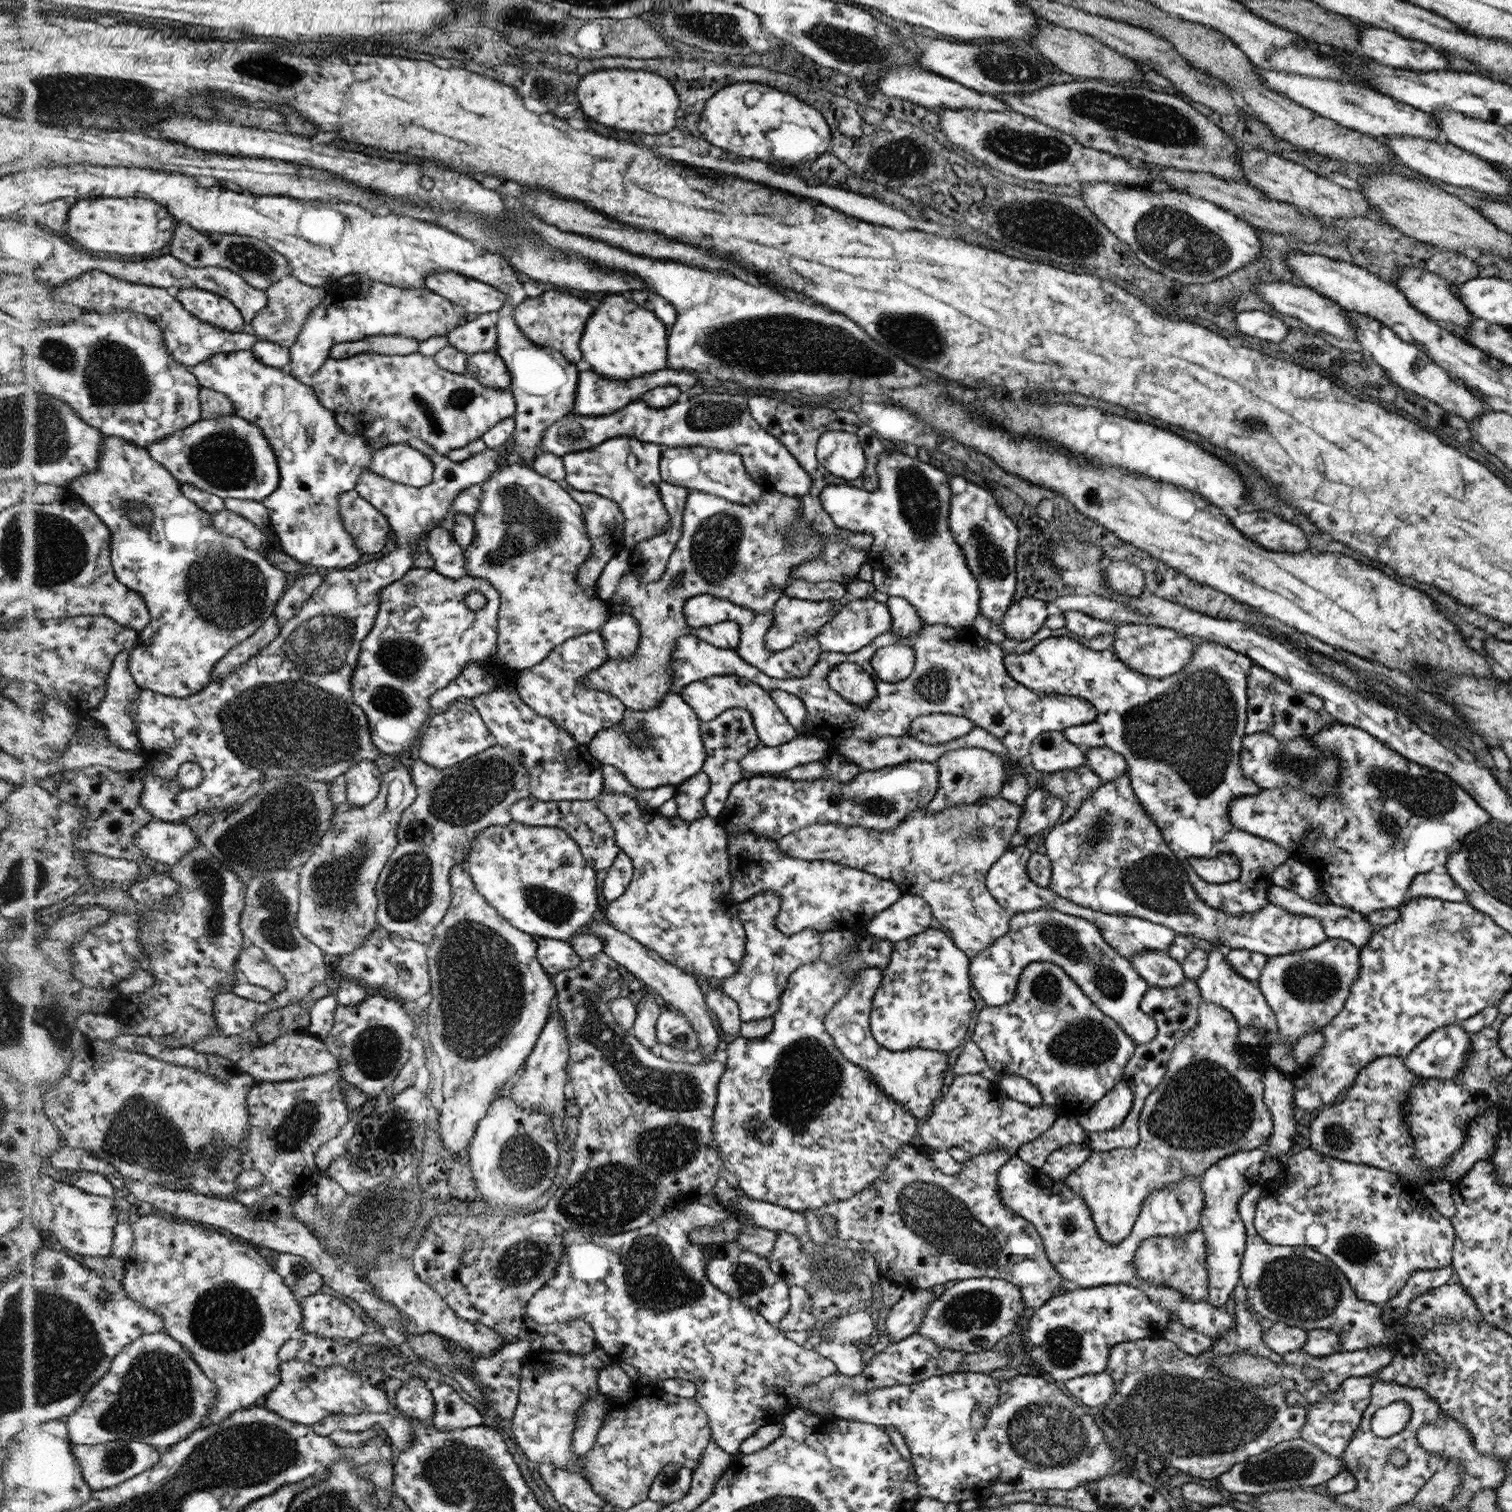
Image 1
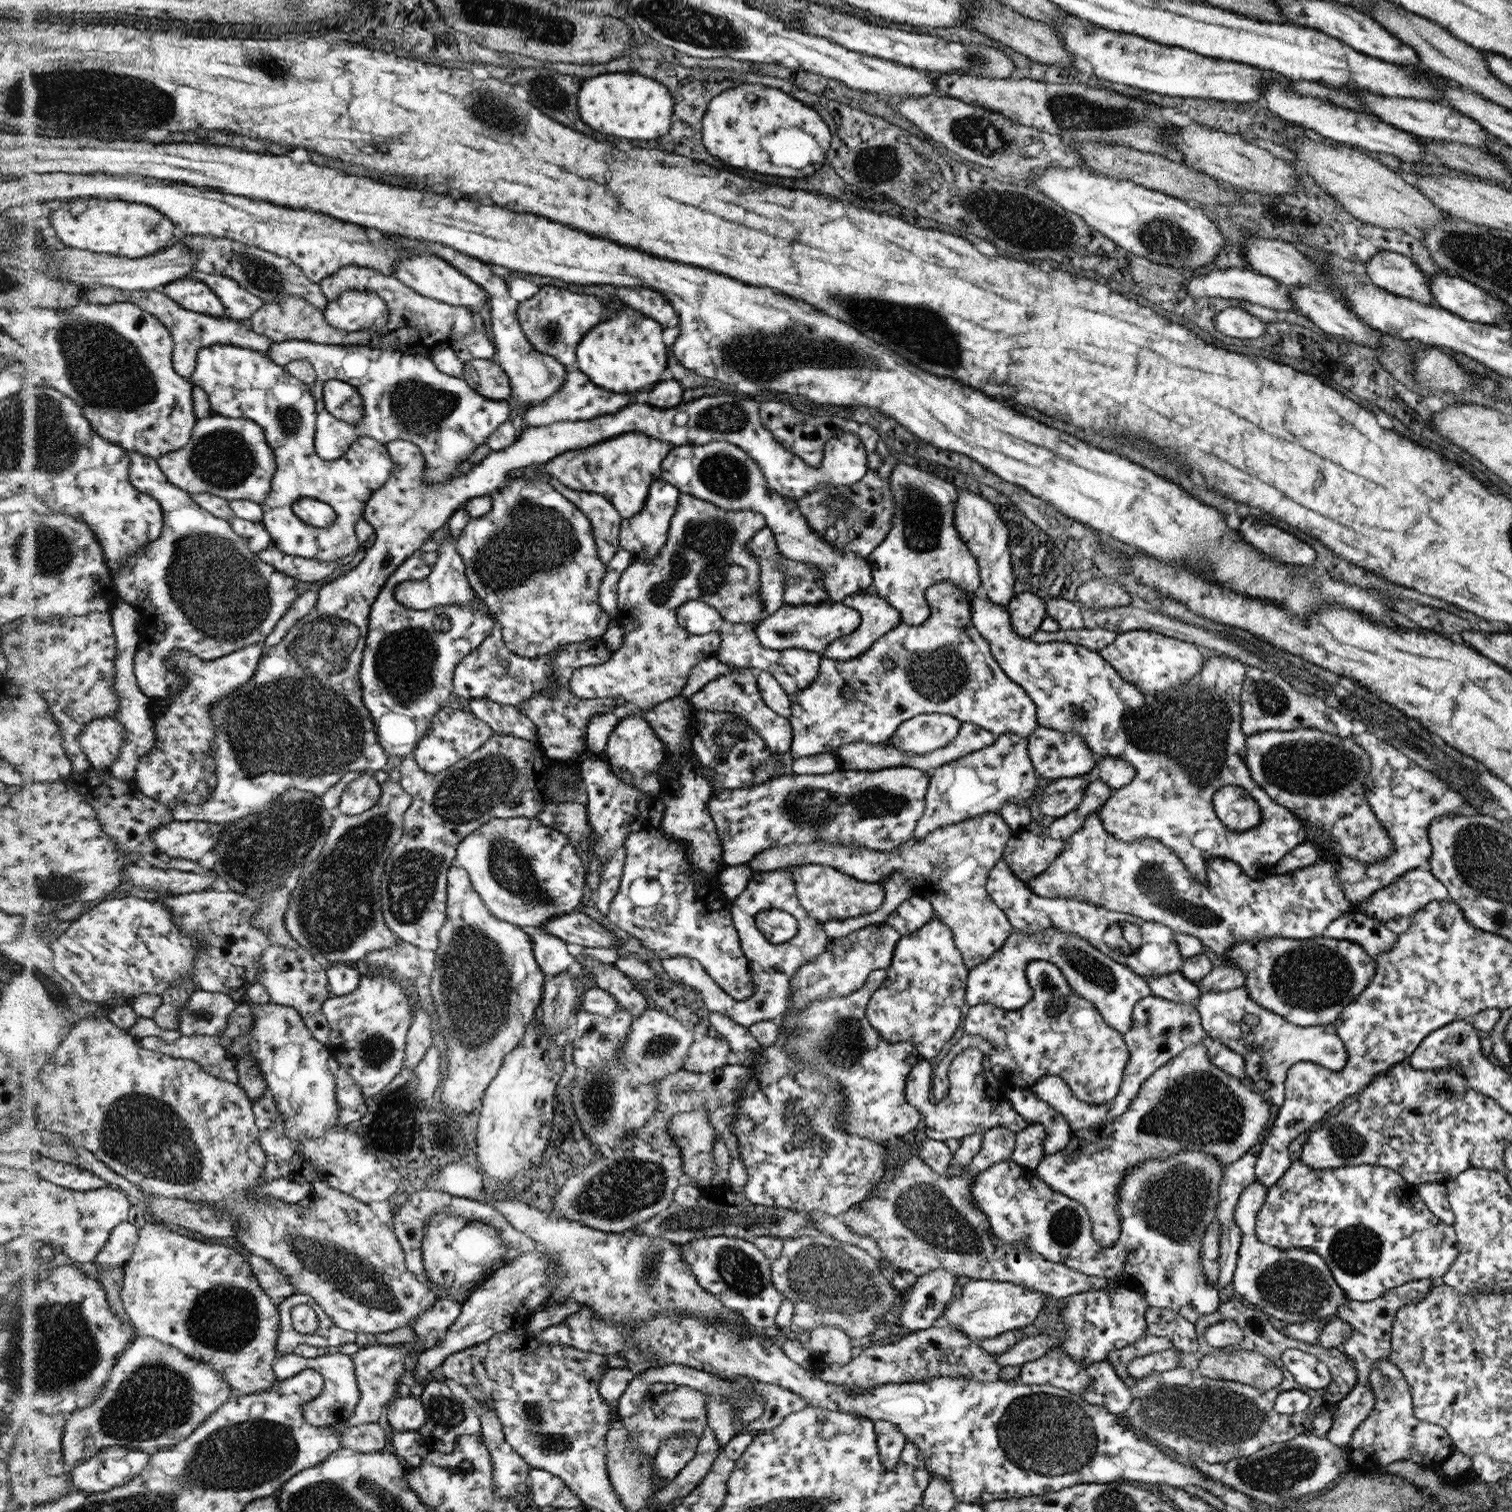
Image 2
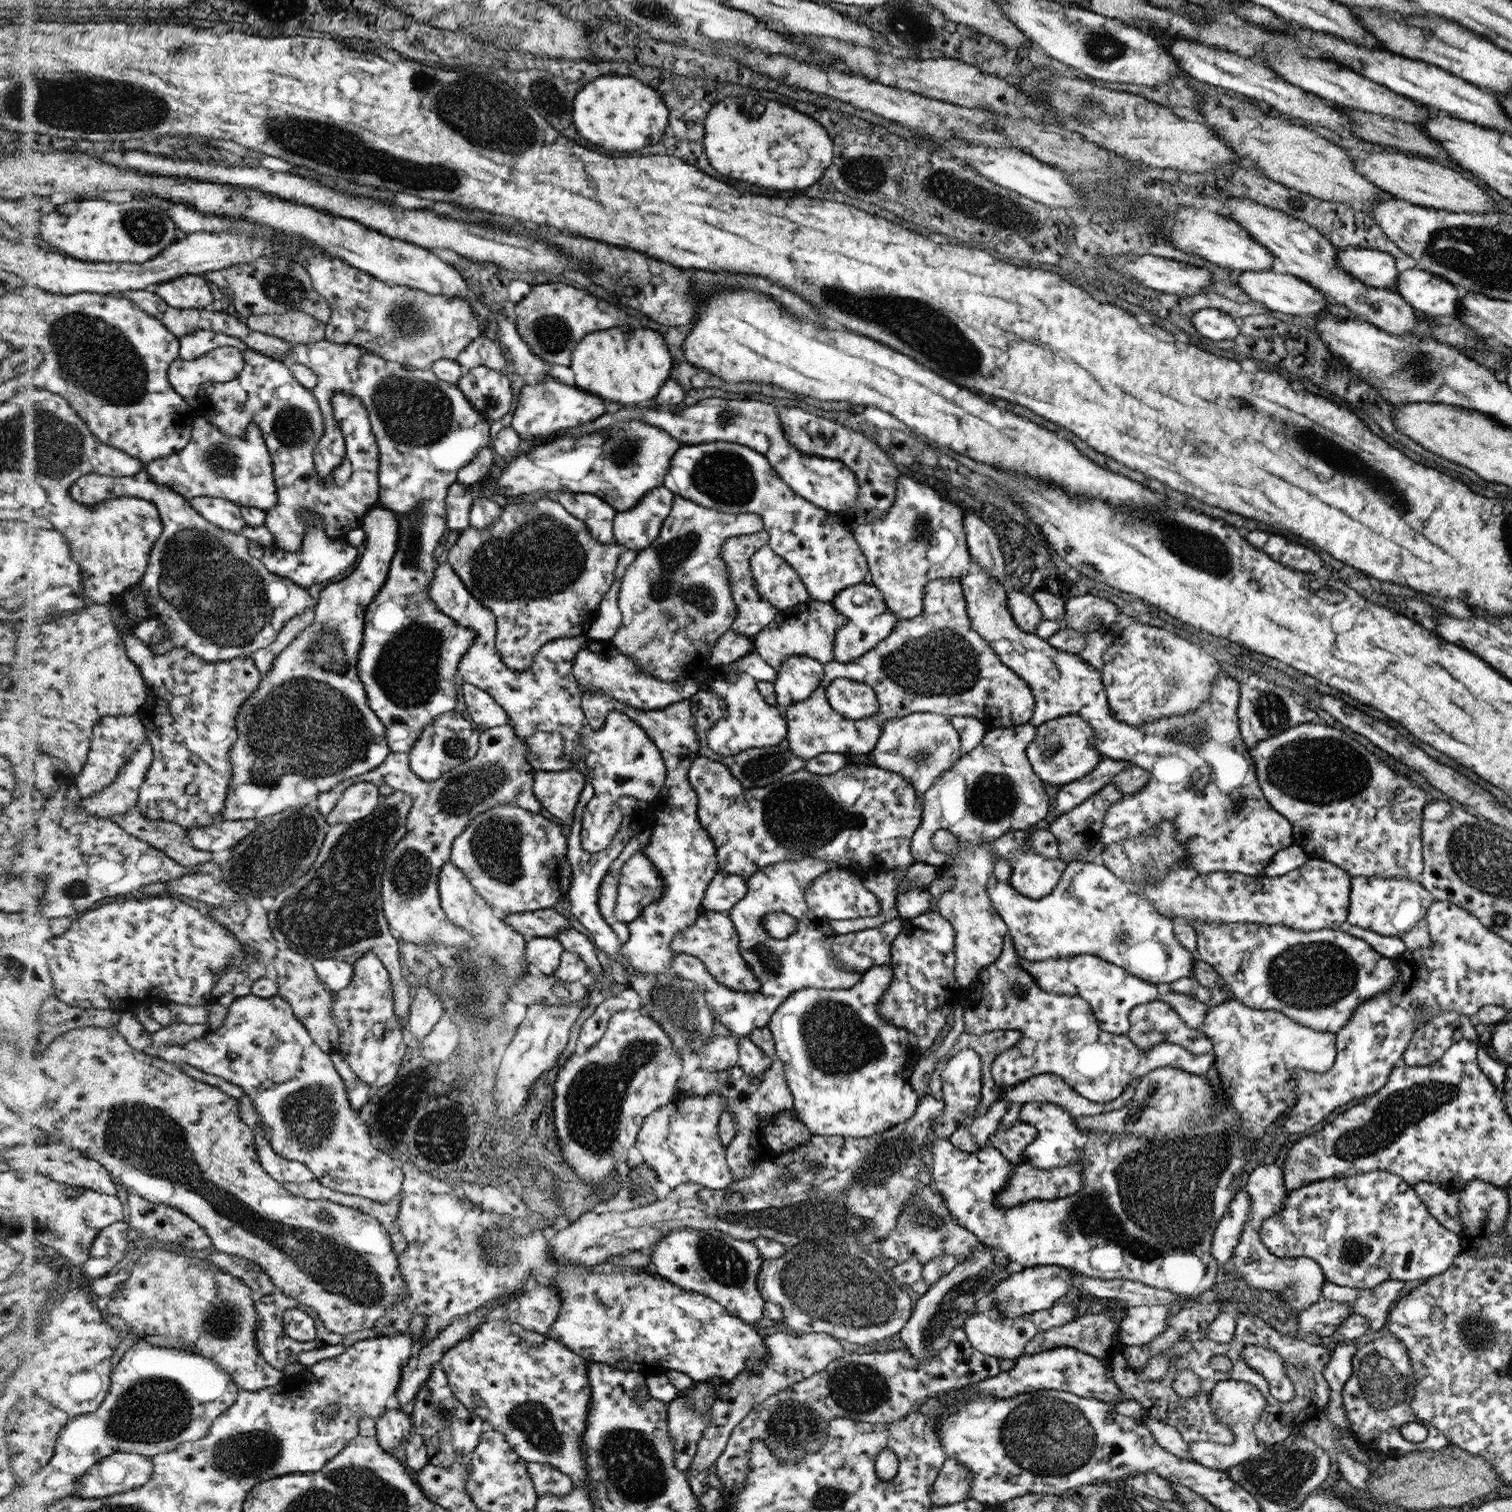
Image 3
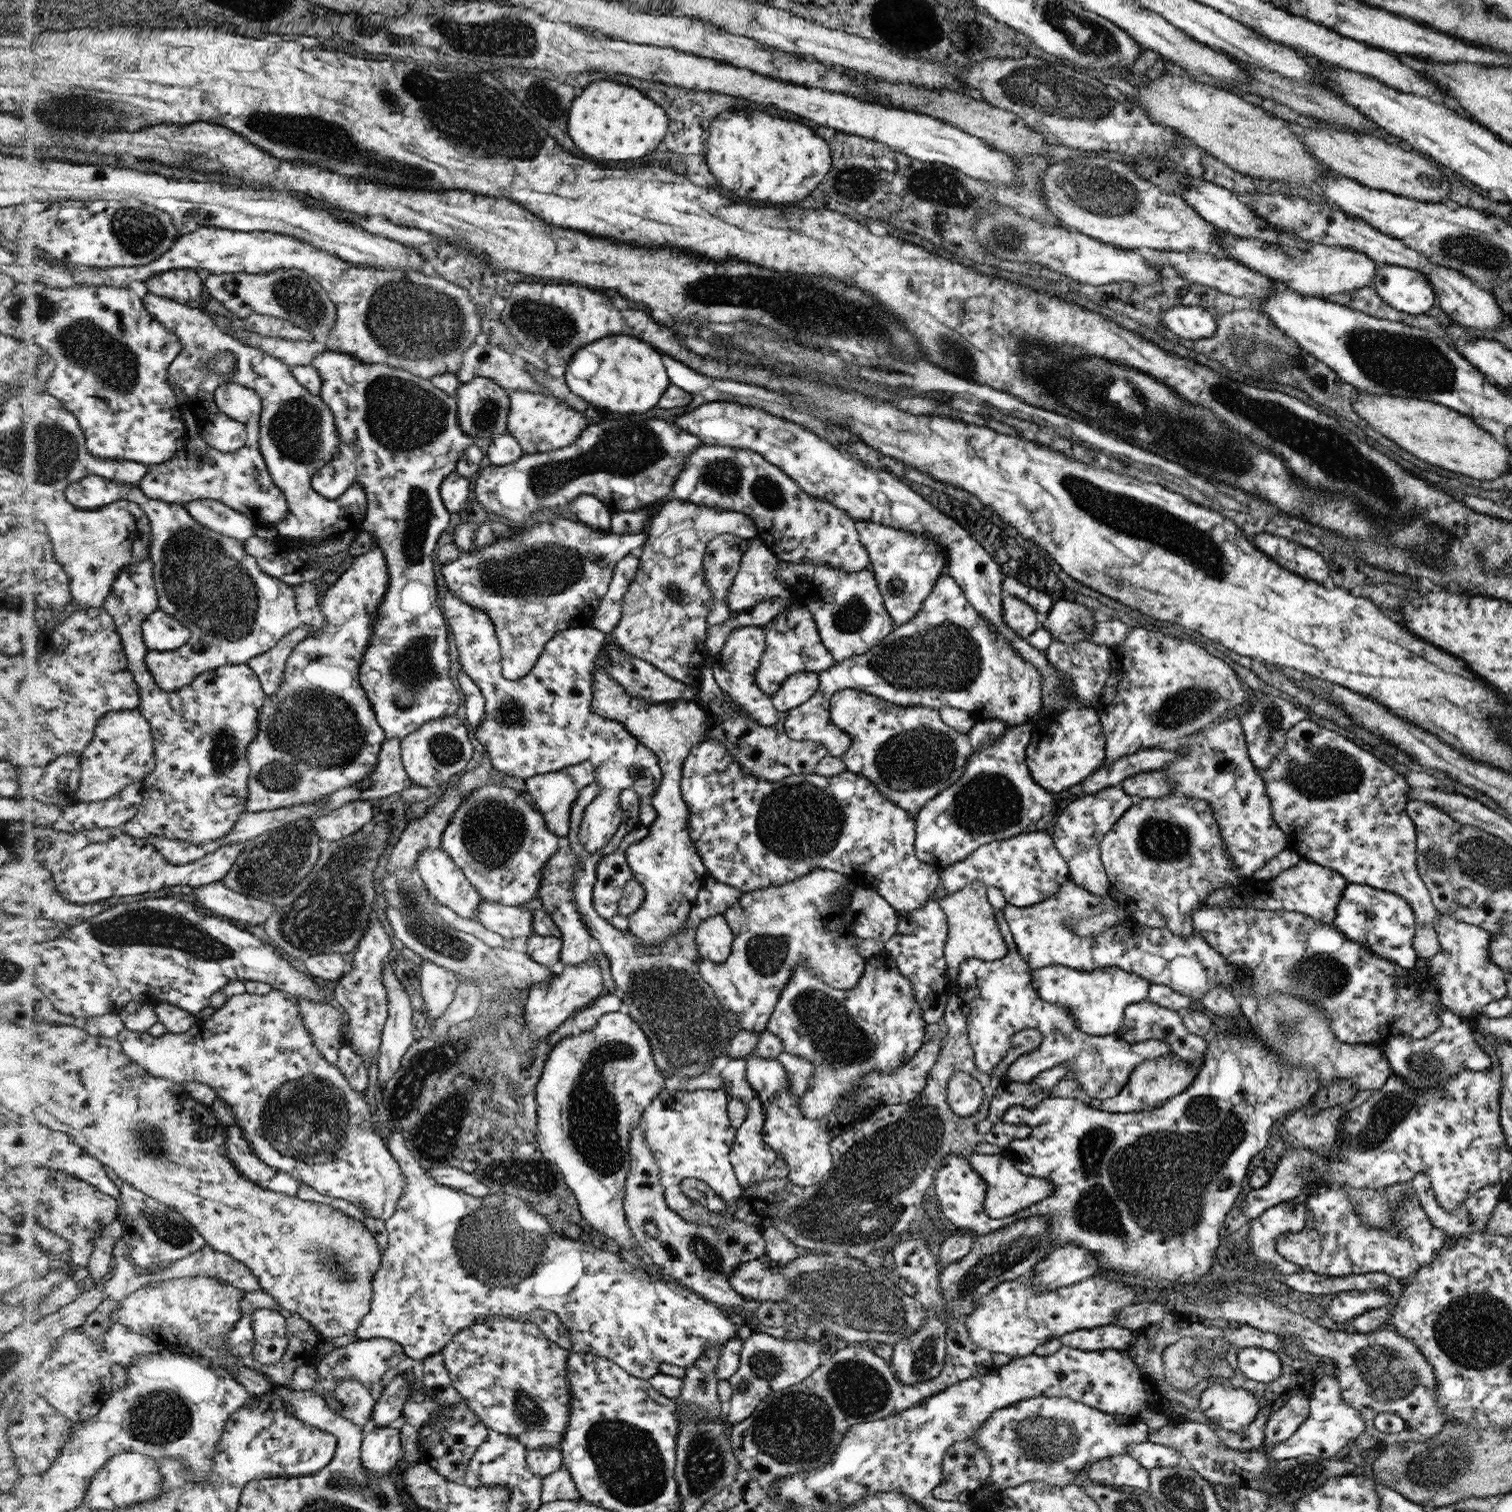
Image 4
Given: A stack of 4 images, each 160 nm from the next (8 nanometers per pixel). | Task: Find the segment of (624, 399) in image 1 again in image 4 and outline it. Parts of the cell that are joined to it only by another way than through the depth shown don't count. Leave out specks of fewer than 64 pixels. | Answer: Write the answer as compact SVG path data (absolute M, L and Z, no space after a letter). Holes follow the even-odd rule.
M514 391L510 394L510 412L507 415L507 433L518 441L522 454L549 452L570 446L587 426L581 413L569 408L552 394Z

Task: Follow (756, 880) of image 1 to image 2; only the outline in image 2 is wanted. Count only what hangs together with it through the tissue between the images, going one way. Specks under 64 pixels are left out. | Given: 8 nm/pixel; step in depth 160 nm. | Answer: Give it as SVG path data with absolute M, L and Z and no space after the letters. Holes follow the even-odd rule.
M804 864L791 871L795 892L803 910L817 922L828 920L845 920L875 912L883 902L884 892L881 885L867 881L855 880L852 876L837 869L821 864ZM777 908L757 912L753 918L755 928L766 940L779 944L797 934L797 921L794 916Z

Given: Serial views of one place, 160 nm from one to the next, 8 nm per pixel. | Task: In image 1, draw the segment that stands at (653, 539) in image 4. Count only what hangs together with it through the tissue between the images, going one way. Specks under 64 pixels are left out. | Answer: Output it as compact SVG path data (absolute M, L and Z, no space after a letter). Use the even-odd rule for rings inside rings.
M691 490L691 496L686 496L686 501L687 512L682 512L683 540L679 540L679 548L675 548L675 552L671 551L665 572L656 581L644 583L639 576L627 570L606 604L611 614L628 612L638 622L641 636L638 637L638 651L634 659L609 660L582 680L582 684L590 688L613 693L627 707L639 712L655 708L670 692L674 682L671 653L680 637L695 636L715 648L734 649L738 645L740 635L736 623L715 623L711 627L699 628L687 626L682 608L689 598L710 594L719 600L734 602L743 609L772 611L789 581L790 570L818 557L826 541L802 520L799 499L795 496L765 490L757 502L745 505ZM781 532L792 535L795 541L791 547L783 543ZM733 563L744 568L739 576L731 574Z

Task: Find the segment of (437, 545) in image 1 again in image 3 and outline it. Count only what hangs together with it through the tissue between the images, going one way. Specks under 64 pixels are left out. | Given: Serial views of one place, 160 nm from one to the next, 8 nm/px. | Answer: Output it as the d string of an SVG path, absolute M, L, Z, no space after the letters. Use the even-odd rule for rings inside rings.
M450 564L436 565L434 580L430 581L425 592L439 612L453 619L457 625L477 633L459 664L462 682L490 693L504 709L510 719L508 726L515 730L515 737L526 744L527 764L536 771L573 769L583 773L590 782L595 796L583 809L579 840L581 848L589 854L603 850L621 824L619 798L632 796L652 803L662 790L666 767L659 749L643 728L623 713L611 711L599 730L591 730L587 724L581 707L582 692L571 671L571 660L581 648L588 646L588 638L557 638L543 644L527 672L507 669L495 646L497 622L494 614L471 597Z

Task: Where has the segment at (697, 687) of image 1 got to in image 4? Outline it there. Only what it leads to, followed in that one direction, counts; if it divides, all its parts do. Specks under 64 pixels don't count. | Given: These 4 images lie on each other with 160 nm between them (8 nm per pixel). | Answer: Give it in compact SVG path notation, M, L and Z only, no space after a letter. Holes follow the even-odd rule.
M742 627L731 632L725 646L712 658L711 671L718 687L728 694L735 705L743 707L748 716L763 728L779 727L782 715L774 709L772 700L758 688L754 672L761 666L763 648L766 648L765 633L761 627Z

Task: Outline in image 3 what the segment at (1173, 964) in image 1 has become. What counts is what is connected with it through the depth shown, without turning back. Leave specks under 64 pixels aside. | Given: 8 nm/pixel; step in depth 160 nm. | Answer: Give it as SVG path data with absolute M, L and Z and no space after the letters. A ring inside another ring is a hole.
M1163 988L1160 989L1157 999L1170 1004L1171 1008L1182 1017L1183 1024L1186 1024L1187 1028L1199 1029L1202 1026L1206 1016L1206 1003L1199 1002L1193 996L1177 994Z

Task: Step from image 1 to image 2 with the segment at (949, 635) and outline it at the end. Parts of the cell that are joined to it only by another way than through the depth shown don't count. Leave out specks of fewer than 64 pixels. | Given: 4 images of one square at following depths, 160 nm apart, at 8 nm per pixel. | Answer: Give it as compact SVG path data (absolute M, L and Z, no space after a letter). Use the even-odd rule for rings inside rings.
M939 581L925 592L931 616L919 626L902 622L893 631L880 637L867 651L847 661L833 661L822 657L818 676L810 686L789 697L788 720L794 739L790 744L790 758L811 756L819 753L833 753L840 746L850 742L875 744L889 740L899 724L923 713L943 713L961 722L979 726L994 736L1009 734L1027 738L1039 727L1035 705L1024 688L1002 671L1001 666L990 653L989 642L978 633L970 622L970 606L963 600L963 593L955 583ZM713 656L701 659L690 669L690 675L687 677L686 684L680 692L683 698L689 698L699 691L705 684L710 683L716 676L724 675L729 671L739 671L735 667L723 665L723 662L717 661ZM883 661L893 661L895 668L885 670ZM843 685L855 689L851 700L843 699Z

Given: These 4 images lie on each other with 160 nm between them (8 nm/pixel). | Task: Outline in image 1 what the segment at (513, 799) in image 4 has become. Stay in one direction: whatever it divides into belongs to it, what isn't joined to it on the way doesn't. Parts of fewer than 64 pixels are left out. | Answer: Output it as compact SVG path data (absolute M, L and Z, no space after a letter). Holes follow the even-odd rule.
M509 822L505 826L487 827L474 836L464 868L487 904L515 928L527 934L565 941L591 922L597 910L595 872L585 864L579 849L573 837L561 828Z

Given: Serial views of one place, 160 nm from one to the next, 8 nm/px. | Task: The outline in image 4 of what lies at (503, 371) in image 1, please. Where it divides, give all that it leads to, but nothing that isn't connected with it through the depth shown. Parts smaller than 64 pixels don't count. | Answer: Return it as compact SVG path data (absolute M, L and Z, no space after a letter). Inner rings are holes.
M476 376L465 385L460 385L454 398L457 400L458 425L463 432L472 438L491 438L493 434L505 433L505 416L508 415L505 390L494 383L492 378L486 376Z

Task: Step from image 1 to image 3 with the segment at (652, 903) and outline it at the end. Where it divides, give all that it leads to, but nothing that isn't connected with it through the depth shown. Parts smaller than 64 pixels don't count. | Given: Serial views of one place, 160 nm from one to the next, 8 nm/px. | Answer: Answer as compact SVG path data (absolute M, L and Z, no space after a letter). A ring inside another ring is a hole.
M640 848L621 868L616 888L612 920L627 924L641 915L642 908L654 903L661 894L662 880ZM704 909L703 912L699 911L693 924L672 938L670 947L675 954L683 953L701 960L708 973L724 987L739 989L741 992L755 992L759 988L759 981L755 980L742 959L738 948L738 933L727 913L712 914Z

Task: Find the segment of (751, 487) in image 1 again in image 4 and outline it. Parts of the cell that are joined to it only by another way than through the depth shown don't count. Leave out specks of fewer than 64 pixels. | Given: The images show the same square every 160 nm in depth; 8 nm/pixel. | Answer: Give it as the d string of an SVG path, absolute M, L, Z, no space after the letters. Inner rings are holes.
M699 445L688 456L686 466L673 481L672 492L675 498L681 501L750 516L755 525L753 539L761 540L769 546L779 561L793 564L809 563L813 567L827 565L829 568L838 568L845 572L859 572L870 564L870 557L856 531L857 522L851 516L839 510L839 507L830 501L809 496L782 469L769 464L759 453L752 450Z

